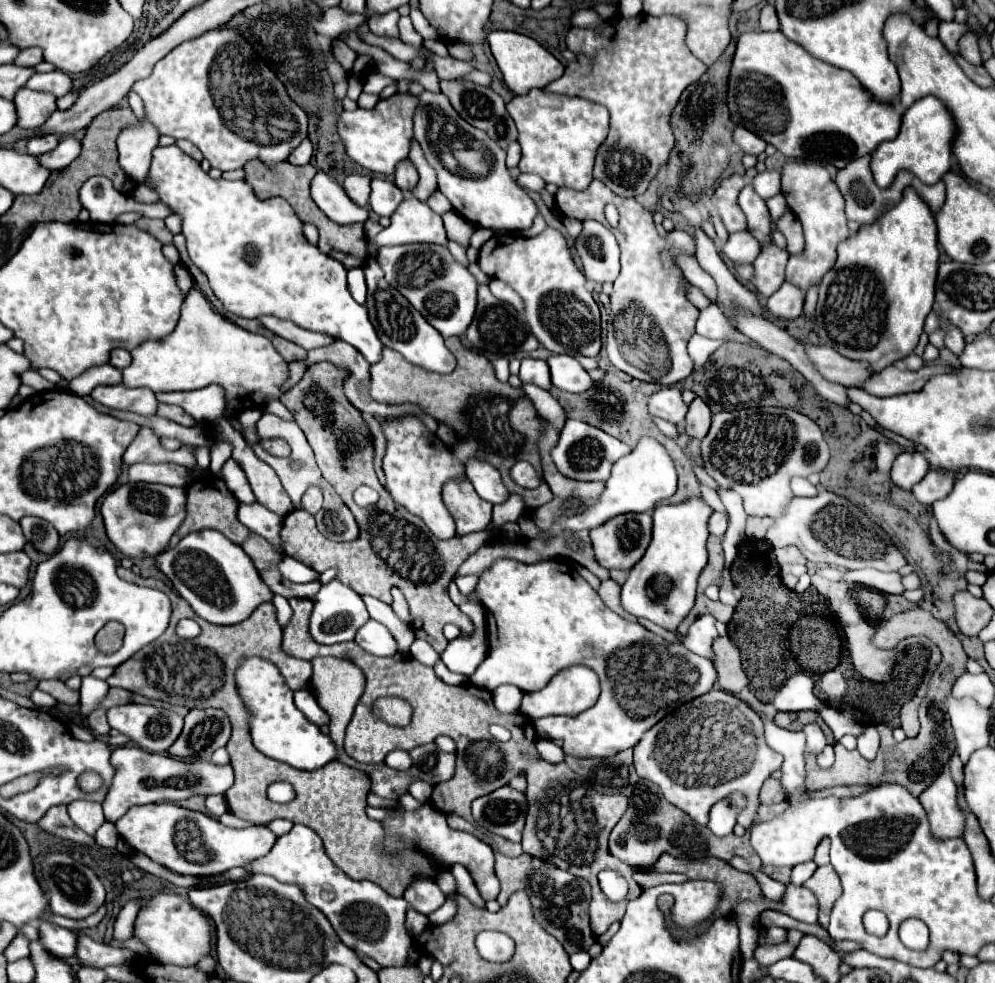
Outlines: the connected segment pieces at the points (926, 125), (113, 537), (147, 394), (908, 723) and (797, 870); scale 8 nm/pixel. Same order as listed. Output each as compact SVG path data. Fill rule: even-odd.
M926 96L918 100L904 112L900 134L894 140L882 142L872 154L872 174L880 188L888 188L900 170L910 170L926 184L936 184L952 166L952 142L956 138L956 124L952 112L938 102L936 96Z
M164 484L154 486L118 486L102 502L102 516L110 542L130 558L158 556L180 528L186 514L186 490Z
M124 384L116 386L98 386L92 390L92 398L104 406L118 410L132 410L140 416L154 416L158 408L156 394L148 388L126 388Z
M908 702L906 706L902 706L902 710L900 710L900 720L902 720L902 730L906 732L908 738L912 738L912 736L918 734L920 722L918 722L918 716L912 712L912 702Z
M804 862L804 864L794 866L794 868L792 868L792 882L790 882L790 884L796 884L796 886L804 884L804 882L814 874L816 868L818 868L818 866L816 866L814 862Z

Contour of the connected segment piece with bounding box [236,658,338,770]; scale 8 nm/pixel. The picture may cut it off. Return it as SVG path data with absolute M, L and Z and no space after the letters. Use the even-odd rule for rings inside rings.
M248 658L236 670L236 682L244 704L250 710L250 730L254 746L268 758L286 762L300 770L318 770L338 758L336 744L314 722L310 722L292 700L292 690L272 662Z

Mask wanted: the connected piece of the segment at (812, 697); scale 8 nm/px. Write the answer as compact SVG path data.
M798 672L776 692L774 706L782 712L800 712L820 710L826 704L814 694L814 676L810 672Z

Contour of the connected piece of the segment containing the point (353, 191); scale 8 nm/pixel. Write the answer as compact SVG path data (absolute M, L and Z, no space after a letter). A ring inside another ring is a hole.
M352 174L344 180L344 190L348 192L348 196L358 204L358 206L366 206L368 198L370 198L370 176L362 176L362 174Z

